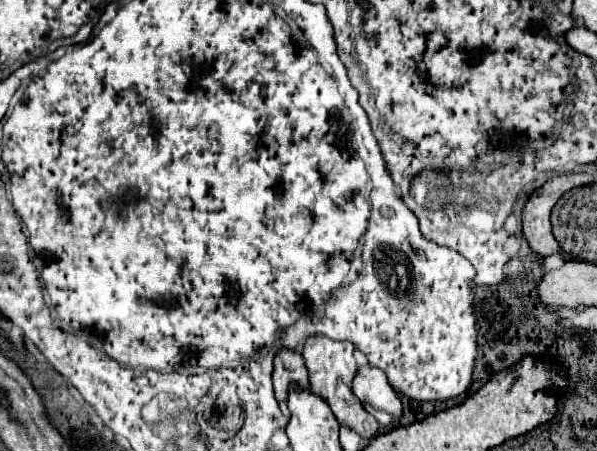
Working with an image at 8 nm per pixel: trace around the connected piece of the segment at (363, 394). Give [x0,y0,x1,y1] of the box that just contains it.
[353,364,403,428]

